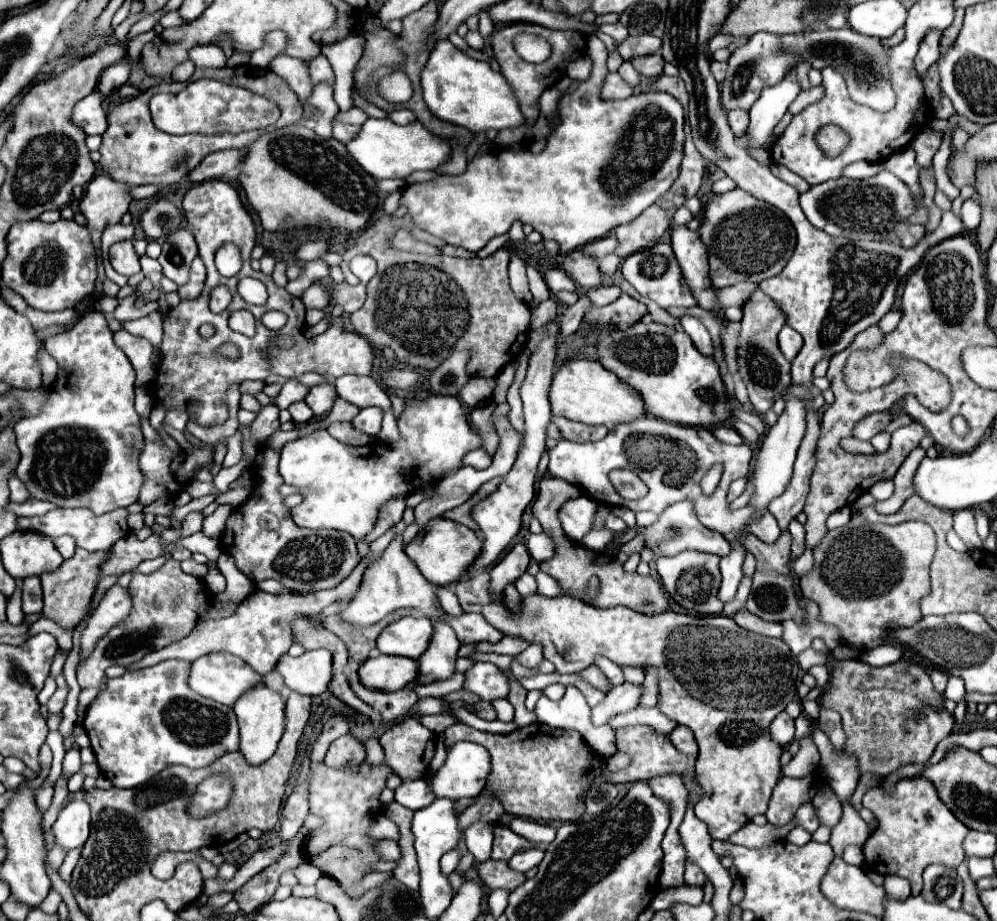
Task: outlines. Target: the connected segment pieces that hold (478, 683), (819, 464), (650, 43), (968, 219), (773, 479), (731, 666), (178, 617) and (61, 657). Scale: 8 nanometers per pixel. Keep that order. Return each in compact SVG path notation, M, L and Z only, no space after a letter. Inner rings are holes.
M476 663L464 673L464 691L474 693L480 701L492 701L508 695L508 679L492 663Z
M872 325L868 329L864 329L862 333L856 335L856 339L852 341L852 345L844 351L840 351L838 355L832 357L830 361L830 369L828 369L828 381L832 383L832 391L836 401L826 409L822 423L820 423L820 437L816 443L816 465L812 471L812 479L810 479L810 493L804 505L804 513L808 517L806 521L806 545L808 547L816 547L816 543L820 543L820 539L828 533L826 529L826 519L830 513L838 511L840 507L848 507L852 505L858 497L862 497L866 493L866 489L870 489L874 483L878 481L888 481L894 477L894 473L898 471L898 467L902 465L902 461L906 459L906 455L918 447L920 439L926 435L924 427L918 422L914 422L908 426L903 426L892 433L892 443L888 447L886 453L874 453L874 455L864 455L864 453L850 453L846 449L842 449L840 441L844 437L854 437L854 427L860 419L864 419L864 415L876 413L876 411L884 411L890 409L898 399L902 399L908 391L904 391L904 387L896 381L878 387L874 391L864 391L864 393L856 393L850 391L844 383L844 365L846 359L852 351L864 349L864 347L878 347L882 345L884 333L878 325Z
M640 35L640 37L628 37L618 47L618 53L622 55L624 61L628 61L628 59L634 59L634 57L658 53L660 47L662 47L662 39L658 39L654 35Z
M970 199L964 201L962 211L960 211L960 219L966 229L976 229L980 225L980 205L972 203Z
M790 397L786 401L786 409L784 413L778 417L778 423L774 427L770 427L770 431L766 433L762 447L756 455L756 463L754 463L754 495L750 499L750 503L756 509L764 509L768 507L768 503L780 495L784 491L784 487L788 485L788 479L792 477L792 465L796 459L796 451L800 447L800 441L806 433L806 413L804 413L804 401L798 397Z
M484 571L468 581L456 585L456 597L466 613L480 613L490 625L510 637L520 637L530 645L540 645L544 659L552 661L558 673L580 673L584 667L594 663L596 655L604 655L618 665L654 665L660 679L660 701L658 707L664 715L674 719L678 725L692 729L698 743L696 779L704 791L696 803L694 813L702 819L714 839L728 839L734 831L746 825L754 815L764 813L772 795L774 785L780 777L780 743L770 735L772 719L786 709L794 699L798 687L798 667L794 661L794 683L792 683L792 651L782 639L762 637L736 627L730 617L690 617L674 611L660 615L640 615L628 607L598 609L586 605L568 595L560 595L558 601L542 597L538 593L522 599L520 615L512 615L504 601L495 601L489 592L490 575Z
M172 559L158 571L150 575L134 573L128 593L132 597L132 609L130 615L114 625L94 647L94 651L80 663L76 669L76 677L80 687L98 687L102 681L102 675L106 667L110 665L132 665L140 661L148 651L162 649L170 643L176 643L184 639L198 621L198 609L204 605L210 605L210 591L204 589L204 583L182 571L180 561ZM206 593L206 599L204 599Z
M60 648L56 652L50 669L50 674L54 679L56 679L56 677L63 671L62 669L67 656L68 654L62 651Z

